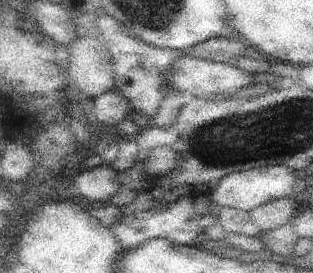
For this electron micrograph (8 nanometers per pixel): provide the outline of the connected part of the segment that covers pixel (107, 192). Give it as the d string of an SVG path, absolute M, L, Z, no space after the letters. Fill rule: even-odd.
M103 164L83 171L77 177L76 186L85 198L93 202L109 202L121 184L118 172Z

